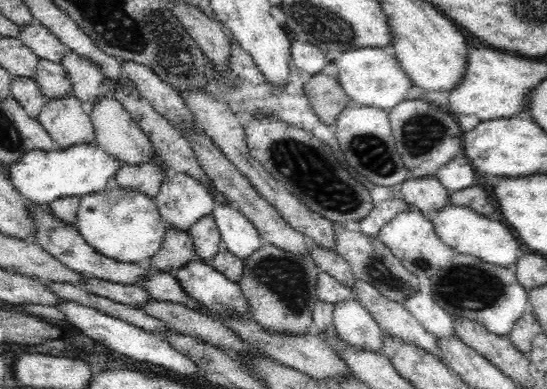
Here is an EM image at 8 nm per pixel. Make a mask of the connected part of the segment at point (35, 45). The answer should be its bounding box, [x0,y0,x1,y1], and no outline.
[20,21,66,61]

